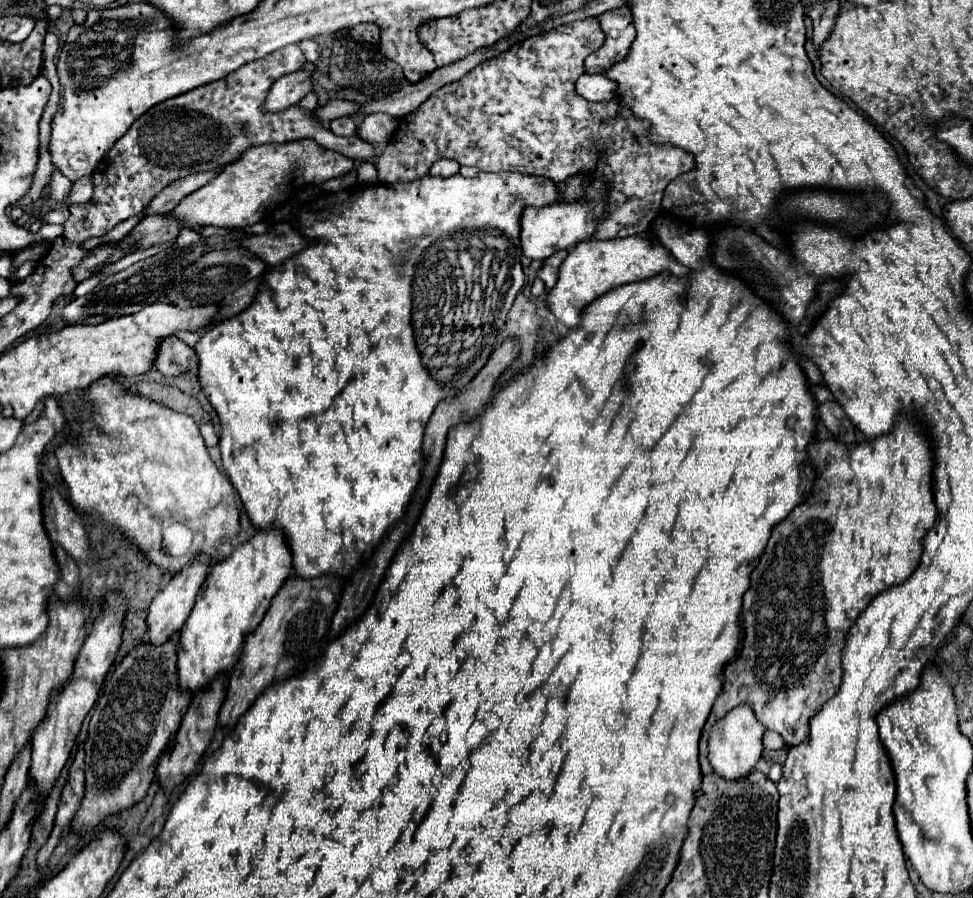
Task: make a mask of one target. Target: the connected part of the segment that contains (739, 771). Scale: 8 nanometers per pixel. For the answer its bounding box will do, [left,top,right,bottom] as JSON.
[708,704,764,780]

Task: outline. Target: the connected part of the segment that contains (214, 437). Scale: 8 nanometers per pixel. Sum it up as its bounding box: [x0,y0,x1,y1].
[200,424,218,448]

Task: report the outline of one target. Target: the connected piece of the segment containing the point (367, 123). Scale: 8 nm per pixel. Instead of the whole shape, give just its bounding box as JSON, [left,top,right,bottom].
[356,114,396,144]

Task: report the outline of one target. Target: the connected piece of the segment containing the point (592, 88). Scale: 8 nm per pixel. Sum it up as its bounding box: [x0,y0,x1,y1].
[576,74,618,102]

